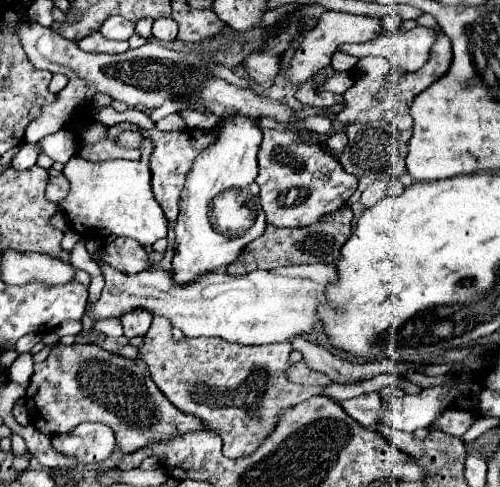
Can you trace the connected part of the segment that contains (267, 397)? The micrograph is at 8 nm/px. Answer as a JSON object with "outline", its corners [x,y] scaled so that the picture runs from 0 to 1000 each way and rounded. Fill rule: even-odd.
{"outline":[[[308,651],[300,680],[288,688],[288,704],[276,713],[276,733],[300,754],[300,774],[304,782],[316,791],[316,799],[368,848],[392,852],[396,860],[404,860],[416,881],[432,885],[444,906],[448,906],[448,934],[476,943],[476,938],[492,938],[504,926],[512,926],[512,918],[540,893],[540,885],[548,881],[560,844],[588,836],[596,828],[604,828],[608,819],[620,819],[628,811],[656,811],[672,825],[714,815],[728,807],[756,805],[766,795],[778,793],[788,784],[782,770],[758,768],[742,778],[732,778],[712,789],[680,791],[660,786],[648,799],[636,795],[604,795],[604,791],[588,791],[572,778],[572,758],[580,754],[580,725],[584,725],[584,708],[580,704],[544,704],[544,708],[468,708],[468,704],[452,704],[448,696],[360,696],[352,700],[340,688],[336,676],[336,659],[328,651]]]}

